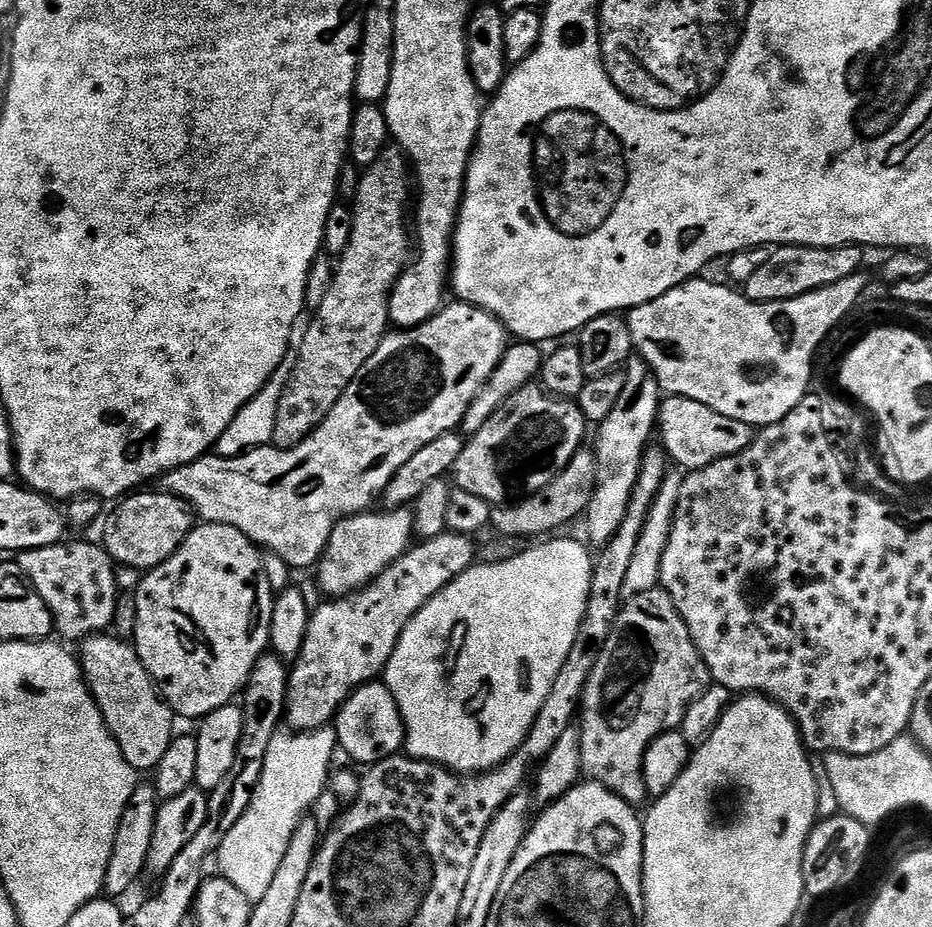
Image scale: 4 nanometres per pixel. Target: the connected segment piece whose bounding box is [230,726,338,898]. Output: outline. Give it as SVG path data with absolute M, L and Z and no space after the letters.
M328 726L315 728L313 732L281 730L276 733L275 738L270 742L270 750L266 750L266 762L262 766L262 778L254 790L252 801L246 810L246 814L242 814L242 818L238 818L238 822L234 825L234 830L230 837L230 848L232 844L232 873L230 873L230 879L234 886L238 886L238 890L242 890L242 894L246 894L250 898L259 898L266 894L266 890L270 887L270 882L273 880L274 874L278 874L278 865L282 863L282 857L286 854L286 846L290 846L290 838L294 838L294 830L298 830L300 821L311 813L308 811L315 806L316 799L318 799L323 792L326 792L326 785L329 783L330 773L334 768L334 765L332 765L332 751L335 753L337 748L336 733Z

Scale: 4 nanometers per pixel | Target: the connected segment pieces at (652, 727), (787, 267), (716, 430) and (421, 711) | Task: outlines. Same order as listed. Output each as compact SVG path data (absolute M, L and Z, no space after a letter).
M657 586L631 597L618 614L618 618L614 622L614 630L610 630L610 638L606 638L606 646L603 648L602 654L598 654L598 662L594 662L594 670L586 682L584 697L580 699L578 727L580 730L580 767L583 775L589 781L606 786L614 794L621 796L626 803L640 806L643 800L647 801L649 799L646 782L644 781L644 755L650 746L650 742L662 734L677 731L682 721L686 718L686 710L708 687L710 687L708 667L702 658L702 654L698 654L698 646L694 646L694 638L690 638L690 630L686 630L686 622L678 614L671 594L665 588Z
M786 244L773 251L769 260L742 286L742 291L751 300L763 304L768 300L798 298L802 294L834 286L834 282L842 282L842 278L857 275L863 269L860 267L864 264L864 255L865 249L854 244L841 248L803 248Z
M668 396L661 403L658 421L658 440L673 465L681 464L684 470L705 468L722 458L730 458L752 444L753 425L738 422L738 418L726 418L702 402L690 398Z
M560 538L545 539L540 542L545 544L540 544L537 548L536 545L529 546L522 554L518 554L518 558L510 558L510 562L473 564L461 576L451 580L441 592L434 594L434 598L430 598L426 606L422 606L422 610L418 610L418 614L410 618L382 673L382 682L388 687L390 694L394 694L394 702L398 702L398 710L402 714L407 755L416 760L429 760L431 764L440 764L443 768L450 768L461 774L489 772L506 758L510 758L510 754L514 754L528 736L528 731L534 726L534 718L538 718L538 710L542 710L542 702L546 702L546 694L550 694L550 686L554 686L554 678L558 678L558 670L562 670L562 662L566 662L566 654L570 654L570 646L574 646L574 638L578 634L578 626L582 626L590 594L594 556L589 545L584 542L579 544L576 540L556 539Z

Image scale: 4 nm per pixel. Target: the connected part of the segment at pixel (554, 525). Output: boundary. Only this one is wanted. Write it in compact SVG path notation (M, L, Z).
M581 447L579 452L570 458L568 465L552 479L542 490L528 496L518 504L496 506L492 509L491 527L497 528L502 534L510 536L543 537L545 534L556 534L563 524L576 520L587 513L590 498L596 485L596 453L591 447Z

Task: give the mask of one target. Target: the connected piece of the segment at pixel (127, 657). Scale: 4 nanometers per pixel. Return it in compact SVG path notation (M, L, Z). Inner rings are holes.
M101 634L89 636L79 648L78 659L84 671L84 680L126 762L130 762L137 773L151 773L158 762L162 762L162 754L166 754L166 746L170 746L174 735L172 709L164 703L129 641L115 634Z

